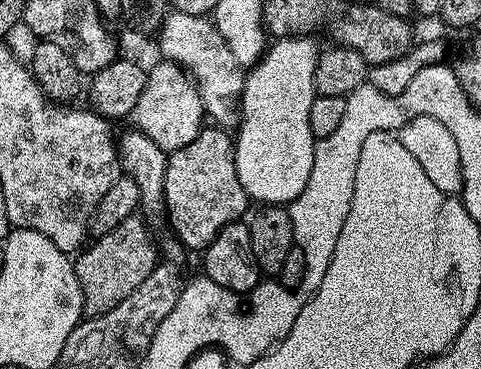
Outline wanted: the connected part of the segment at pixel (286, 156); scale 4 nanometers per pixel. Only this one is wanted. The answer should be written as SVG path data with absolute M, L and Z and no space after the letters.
M313 37L274 38L266 46L261 60L248 68L245 76L233 160L235 173L239 173L239 185L243 185L254 204L288 205L303 193L311 177L315 146L311 133L311 101L319 54L315 40Z

